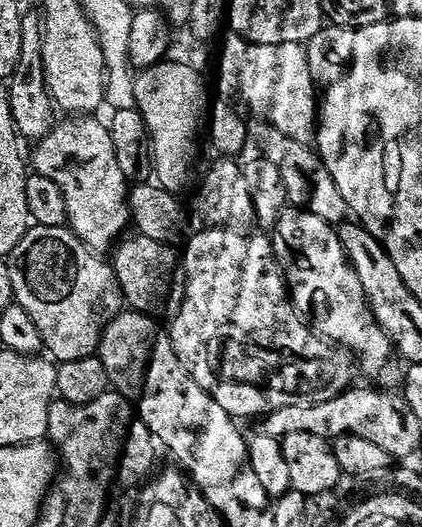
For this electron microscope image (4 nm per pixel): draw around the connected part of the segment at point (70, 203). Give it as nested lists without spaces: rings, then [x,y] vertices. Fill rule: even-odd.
[[[87,112],[64,118],[67,119],[56,121],[51,131],[32,145],[35,147],[31,154],[29,150],[29,166],[34,173],[49,176],[57,188],[61,188],[61,194],[65,196],[66,225],[70,226],[71,231],[90,250],[107,252],[131,222],[127,199],[129,179],[117,165],[106,121],[98,122],[95,116]]]

